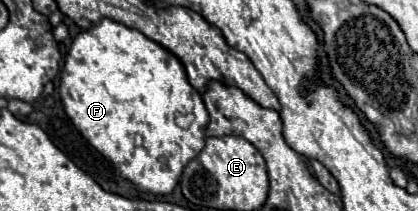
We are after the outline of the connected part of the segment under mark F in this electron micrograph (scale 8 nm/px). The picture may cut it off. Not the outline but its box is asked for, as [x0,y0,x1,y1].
[59,18,209,192]

